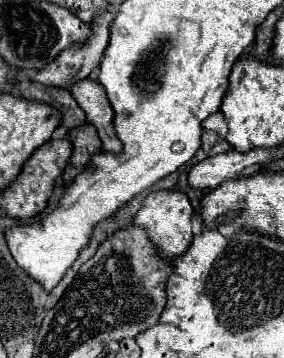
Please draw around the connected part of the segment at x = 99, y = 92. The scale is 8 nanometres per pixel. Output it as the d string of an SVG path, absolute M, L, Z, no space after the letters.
M87 76L87 78L79 80L79 84L71 84L69 90L71 90L73 98L77 100L77 104L85 110L87 122L97 128L99 138L103 142L103 148L107 152L119 154L121 142L113 130L113 108L107 100L103 86L95 78Z

